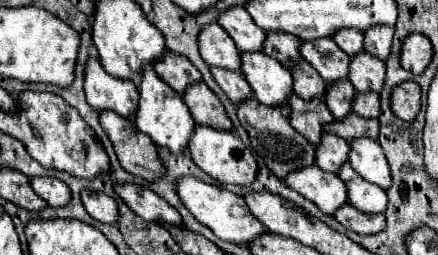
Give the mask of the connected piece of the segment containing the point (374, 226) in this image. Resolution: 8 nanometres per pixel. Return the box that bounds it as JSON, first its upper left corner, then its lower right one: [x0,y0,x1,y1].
[333,203,385,235]

